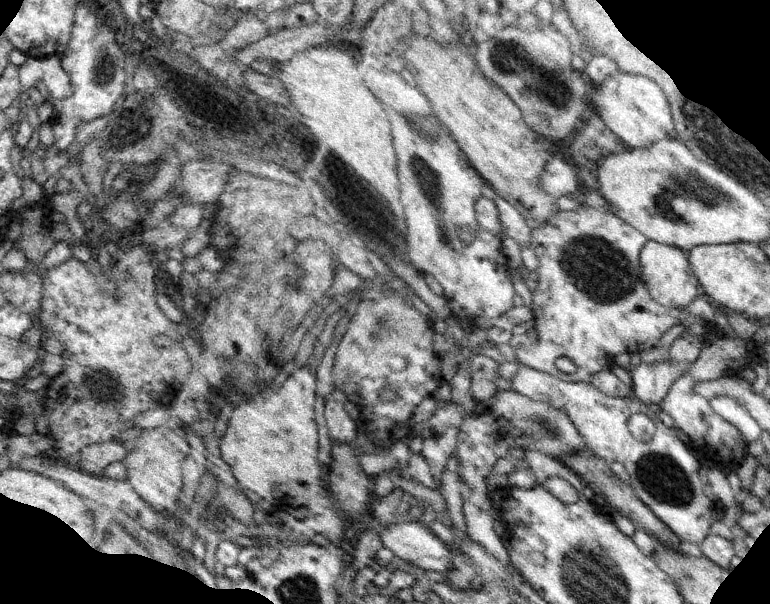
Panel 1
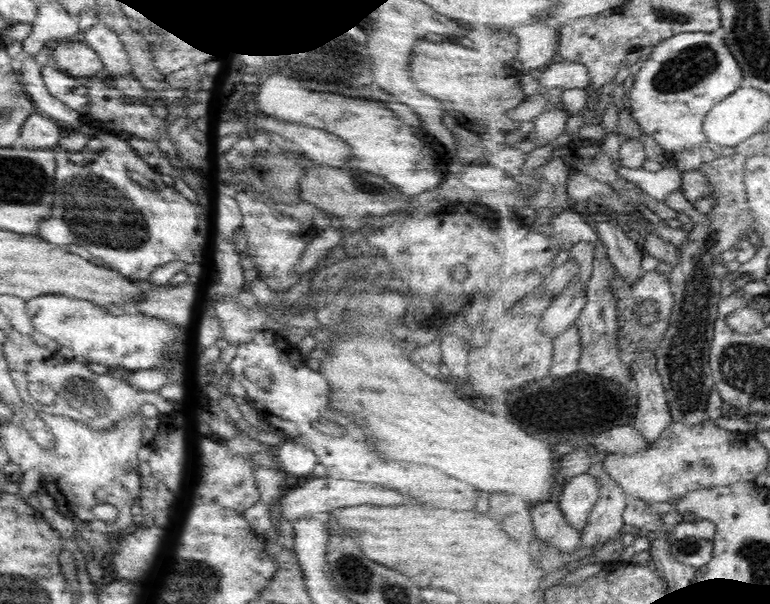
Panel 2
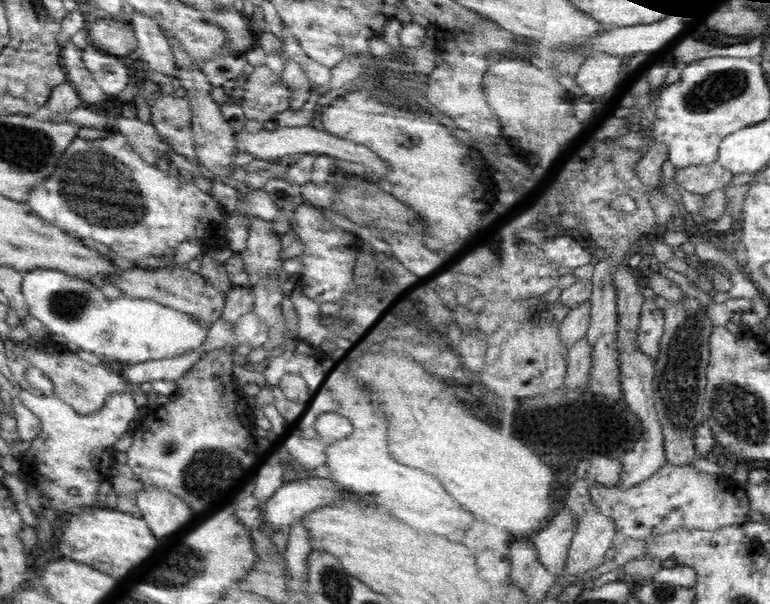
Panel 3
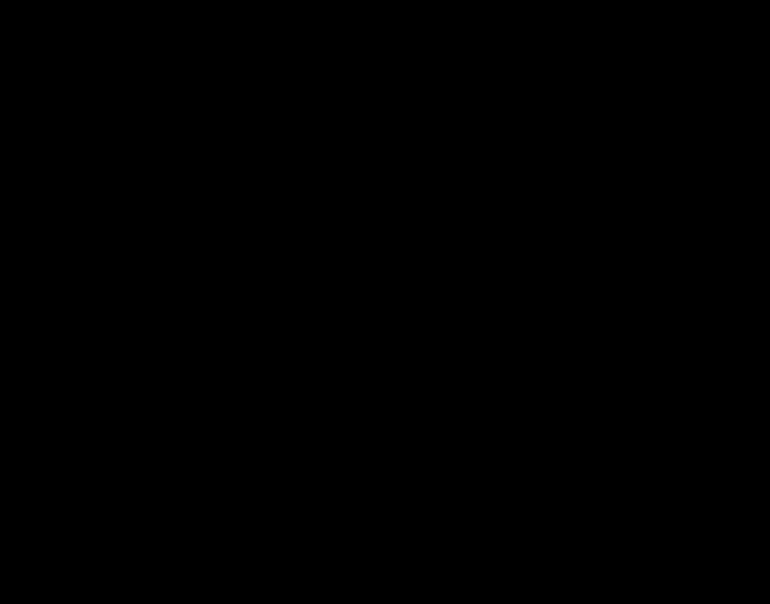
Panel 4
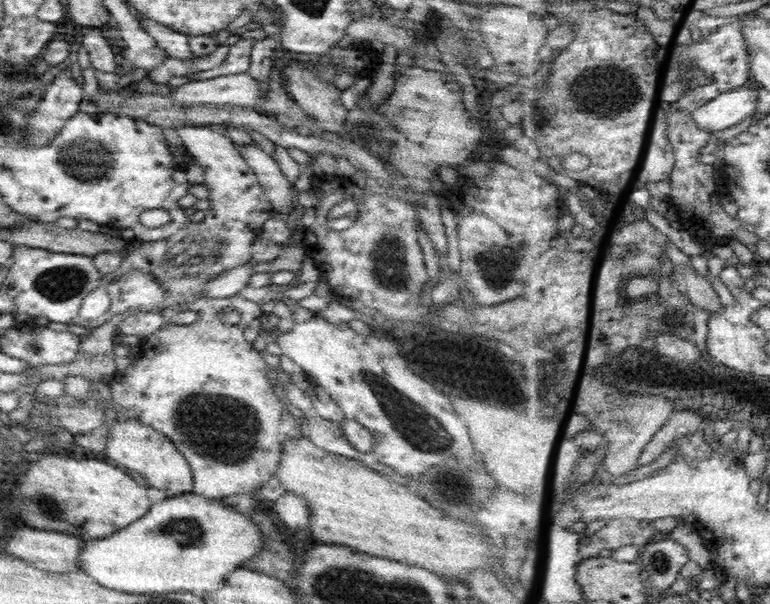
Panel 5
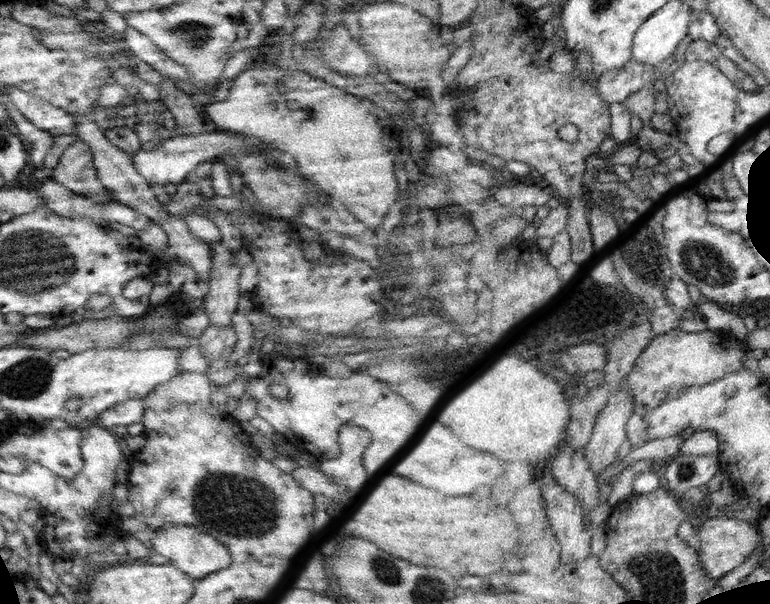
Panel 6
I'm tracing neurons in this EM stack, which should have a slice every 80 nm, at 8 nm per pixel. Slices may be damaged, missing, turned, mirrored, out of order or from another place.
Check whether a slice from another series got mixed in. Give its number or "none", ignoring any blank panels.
none

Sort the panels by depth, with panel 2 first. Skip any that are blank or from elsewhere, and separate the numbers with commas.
2, 3, 6, 1, 5

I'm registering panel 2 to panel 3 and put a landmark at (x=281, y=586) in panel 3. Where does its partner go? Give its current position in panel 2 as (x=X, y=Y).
(x=296, y=589)

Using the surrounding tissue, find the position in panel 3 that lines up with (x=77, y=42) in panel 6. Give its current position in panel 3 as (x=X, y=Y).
(x=225, y=9)

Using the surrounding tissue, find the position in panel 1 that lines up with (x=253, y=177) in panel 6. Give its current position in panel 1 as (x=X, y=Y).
(x=358, y=479)

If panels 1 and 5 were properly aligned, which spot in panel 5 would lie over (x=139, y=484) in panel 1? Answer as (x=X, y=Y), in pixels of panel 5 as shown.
(x=517, y=17)

